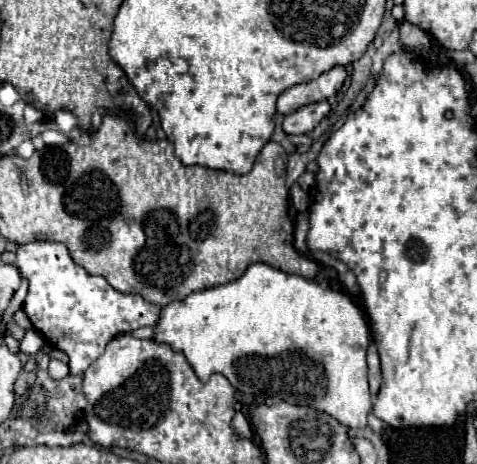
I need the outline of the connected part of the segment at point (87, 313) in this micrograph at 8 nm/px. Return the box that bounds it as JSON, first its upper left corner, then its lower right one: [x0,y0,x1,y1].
[16,241,158,375]

